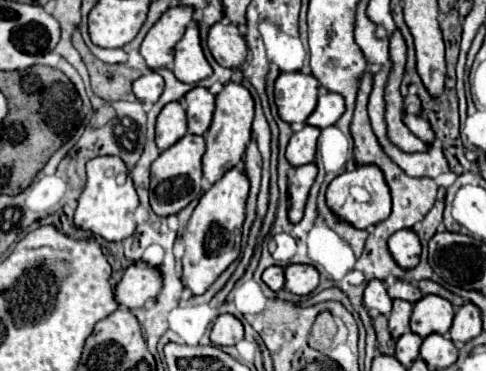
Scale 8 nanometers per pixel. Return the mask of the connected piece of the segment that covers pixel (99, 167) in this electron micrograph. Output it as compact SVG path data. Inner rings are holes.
M98 156L86 164L86 186L78 200L78 208L74 214L74 224L92 236L100 236L108 242L126 240L132 236L136 222L134 210L138 208L138 194L132 186L130 172L126 164L118 156Z

